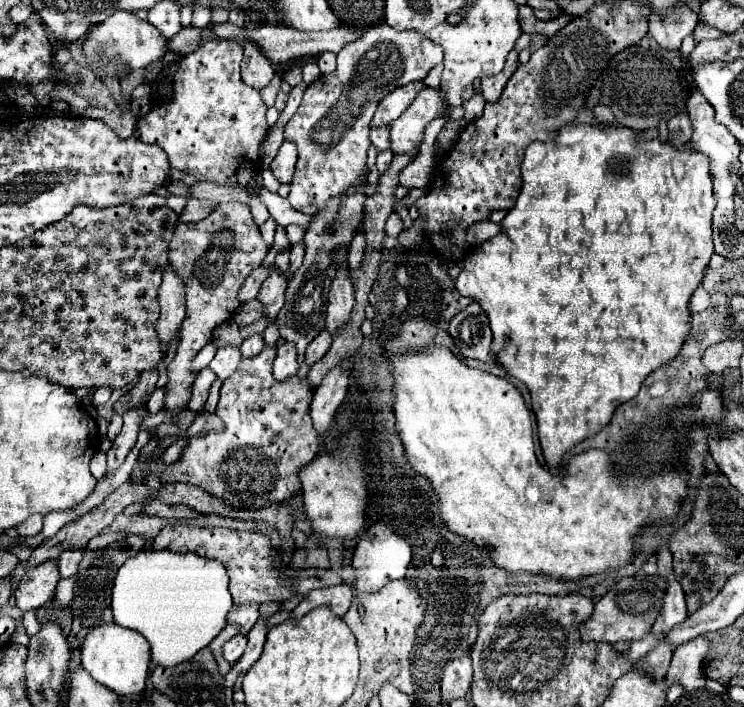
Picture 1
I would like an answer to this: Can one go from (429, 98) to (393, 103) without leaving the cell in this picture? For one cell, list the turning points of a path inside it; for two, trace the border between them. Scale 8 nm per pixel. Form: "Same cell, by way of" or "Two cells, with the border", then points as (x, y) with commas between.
Two cells, with the border (391, 124), (392, 122), (395, 122), (412, 105), (412, 102), (414, 102), (416, 96), (424, 88), (427, 87)

